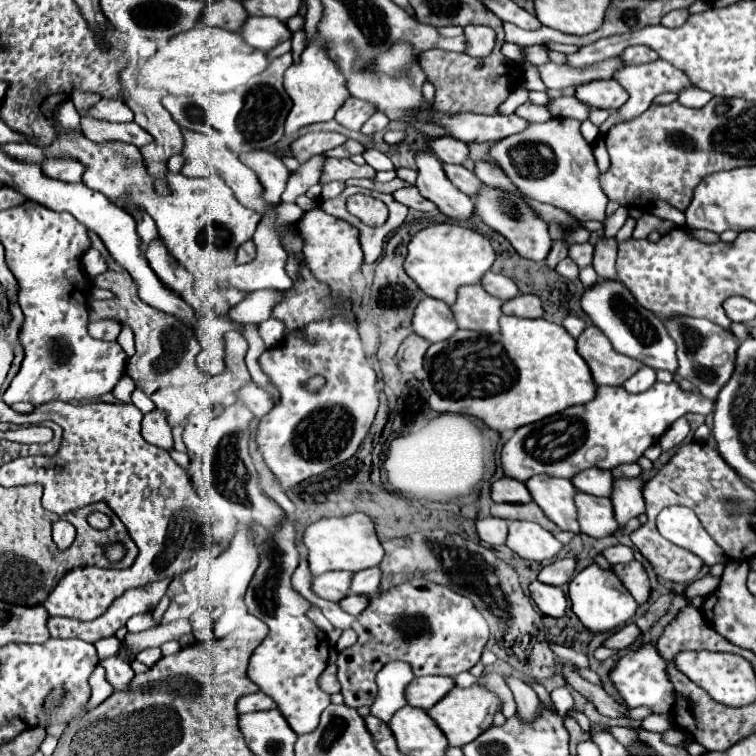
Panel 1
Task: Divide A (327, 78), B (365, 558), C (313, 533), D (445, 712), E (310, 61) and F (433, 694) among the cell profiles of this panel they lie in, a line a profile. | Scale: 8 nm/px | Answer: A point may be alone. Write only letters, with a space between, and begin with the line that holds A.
A E
B C
D
F

